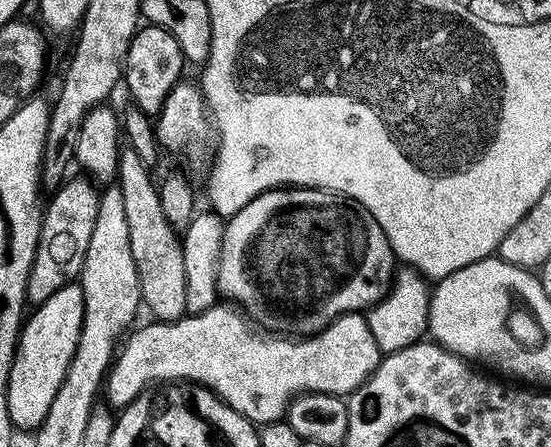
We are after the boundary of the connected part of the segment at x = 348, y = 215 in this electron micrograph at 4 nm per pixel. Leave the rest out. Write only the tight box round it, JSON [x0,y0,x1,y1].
[216,187,397,335]

